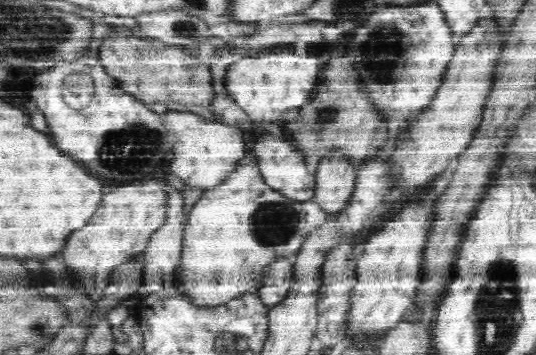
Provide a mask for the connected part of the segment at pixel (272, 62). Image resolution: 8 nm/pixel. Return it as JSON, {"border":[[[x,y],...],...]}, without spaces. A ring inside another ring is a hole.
{"border":[[[295,51],[255,53],[231,65],[227,73],[227,91],[245,109],[253,121],[275,121],[283,111],[309,103],[319,83],[321,61],[315,55],[297,55]]]}

